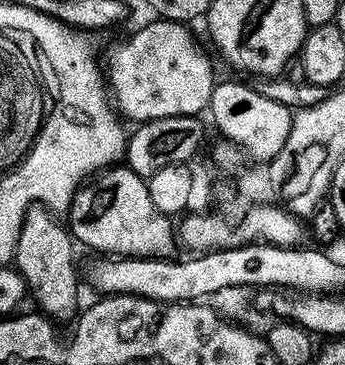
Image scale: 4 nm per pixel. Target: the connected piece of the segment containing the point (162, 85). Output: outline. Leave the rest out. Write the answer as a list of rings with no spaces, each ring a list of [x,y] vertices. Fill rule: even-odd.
[[[161,17],[153,21],[155,23],[136,32],[127,43],[116,44],[110,55],[108,87],[121,114],[135,121],[177,115],[201,116],[209,108],[216,86],[209,57],[194,40],[189,26]]]

